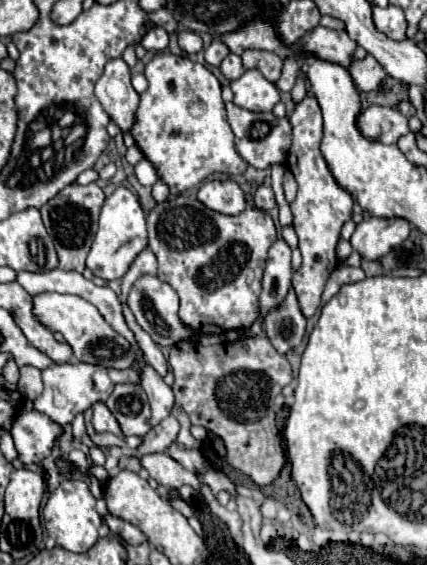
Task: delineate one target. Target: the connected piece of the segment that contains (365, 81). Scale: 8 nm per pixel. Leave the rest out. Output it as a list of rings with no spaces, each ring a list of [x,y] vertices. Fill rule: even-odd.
[[[367,56],[365,60],[353,60],[349,72],[361,92],[381,92],[385,86],[387,72],[383,72],[383,66],[373,56]]]

